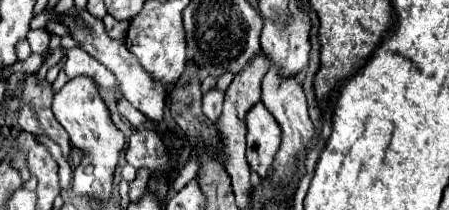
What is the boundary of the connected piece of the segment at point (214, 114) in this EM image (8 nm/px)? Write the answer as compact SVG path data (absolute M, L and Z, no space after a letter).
M216 86L203 95L202 110L212 122L217 123L222 113L224 92Z

